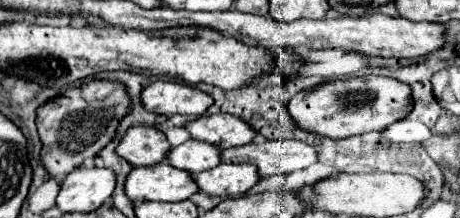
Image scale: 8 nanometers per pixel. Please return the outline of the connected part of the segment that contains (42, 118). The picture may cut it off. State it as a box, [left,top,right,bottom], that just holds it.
[37,79,131,177]

